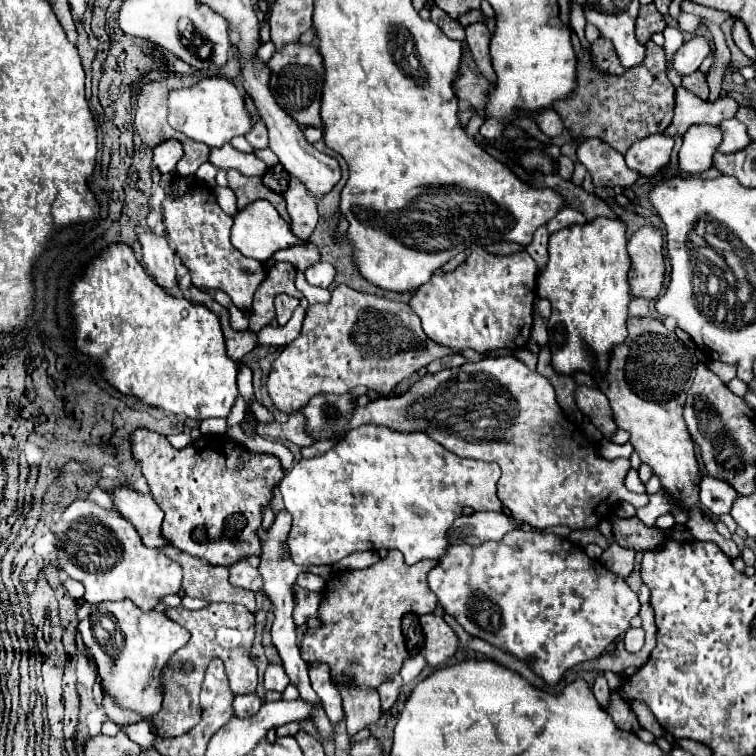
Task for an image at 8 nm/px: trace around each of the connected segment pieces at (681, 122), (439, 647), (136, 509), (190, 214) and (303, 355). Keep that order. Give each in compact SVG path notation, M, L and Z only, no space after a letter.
M679 86L675 94L675 116L673 116L671 128L667 128L667 134L671 136L685 134L693 124L717 126L723 120L733 118L737 108L739 108L739 102L729 96L709 102L709 100L701 100L693 92Z
M423 614L419 620L421 620L423 634L425 634L425 642L423 642L421 652L423 652L429 666L439 666L449 656L455 654L459 640L457 640L455 632L447 626L447 622L441 616Z
M119 486L111 492L111 500L115 508L133 524L143 544L149 548L161 548L167 542L159 536L159 528L163 522L163 510L153 502L149 494L135 492L127 486Z
M193 188L183 198L165 198L163 200L163 214L165 214L165 228L167 238L175 244L175 250L181 256L183 266L187 266L191 280L197 288L207 290L223 290L229 298L247 312L251 308L251 300L255 290L265 278L265 268L257 260L247 260L243 254L237 252L231 244L231 226L233 218L229 218L217 204L215 196L207 188Z
M339 284L329 302L307 308L301 334L281 350L271 366L267 392L275 408L285 414L301 410L317 394L345 394L357 386L389 394L401 380L447 354L453 352L425 336L421 320L409 304L361 294Z

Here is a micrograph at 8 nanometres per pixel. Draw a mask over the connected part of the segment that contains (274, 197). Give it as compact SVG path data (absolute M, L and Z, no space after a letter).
M227 170L227 182L229 182L229 188L237 196L237 210L243 210L245 206L249 206L255 200L267 200L267 202L271 202L281 212L281 218L287 224L291 224L289 214L285 210L283 196L271 192L269 188L265 188L265 184L263 184L261 178L247 178L247 176L239 174L237 170Z

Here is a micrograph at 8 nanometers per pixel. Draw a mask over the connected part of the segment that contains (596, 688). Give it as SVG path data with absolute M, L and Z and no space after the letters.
M597 678L597 680L595 680L595 684L593 684L593 694L595 694L595 698L601 702L601 706L607 708L609 698L611 698L611 692L609 692L609 686L607 686L607 680L605 680L605 678Z

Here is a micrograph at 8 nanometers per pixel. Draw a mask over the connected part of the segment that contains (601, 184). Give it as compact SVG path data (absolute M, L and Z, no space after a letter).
M587 140L581 148L577 148L577 156L581 164L589 170L595 188L613 188L613 186L633 186L641 174L631 170L625 164L625 158L607 148L601 140Z

